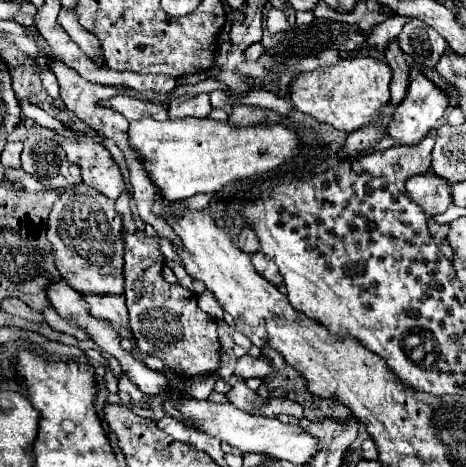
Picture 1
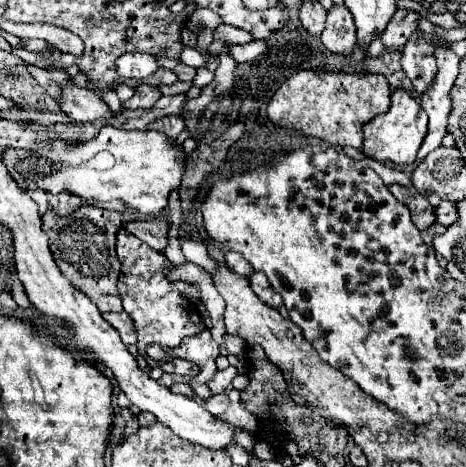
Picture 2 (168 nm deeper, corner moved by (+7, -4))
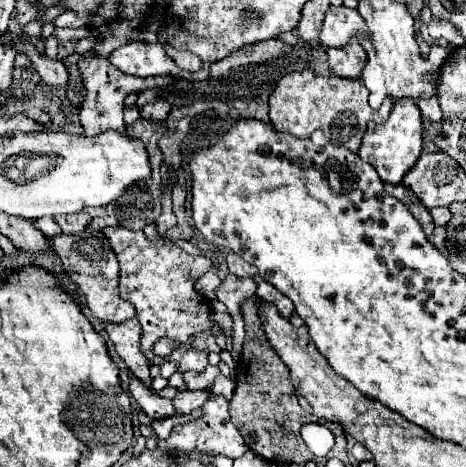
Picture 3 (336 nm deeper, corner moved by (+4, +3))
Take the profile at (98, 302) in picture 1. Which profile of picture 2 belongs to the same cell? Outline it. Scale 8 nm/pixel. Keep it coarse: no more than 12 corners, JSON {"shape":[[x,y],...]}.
{"shape":[[105,314],[121,334],[123,344],[135,344],[135,326],[129,314]]}

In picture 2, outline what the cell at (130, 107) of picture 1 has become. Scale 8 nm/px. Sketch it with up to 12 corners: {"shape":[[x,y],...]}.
{"shape":[[69,82],[55,98],[73,122],[113,118],[95,92]]}

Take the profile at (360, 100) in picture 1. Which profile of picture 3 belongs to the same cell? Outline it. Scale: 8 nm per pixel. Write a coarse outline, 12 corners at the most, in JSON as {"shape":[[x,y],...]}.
{"shape":[[288,73],[270,95],[276,131],[322,133],[358,151],[366,123],[394,101],[368,105],[360,81]]}

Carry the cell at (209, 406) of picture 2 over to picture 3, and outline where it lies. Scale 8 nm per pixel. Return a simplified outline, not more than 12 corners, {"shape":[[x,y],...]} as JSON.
{"shape":[[180,391],[174,397],[178,413],[202,407],[210,391]]}

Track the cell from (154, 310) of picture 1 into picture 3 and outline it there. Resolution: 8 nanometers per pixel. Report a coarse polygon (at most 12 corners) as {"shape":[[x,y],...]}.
{"shape":[[104,229],[120,297],[136,307],[140,349],[182,343],[166,361],[202,371],[188,345],[212,329],[194,283],[212,261],[142,231]]}

